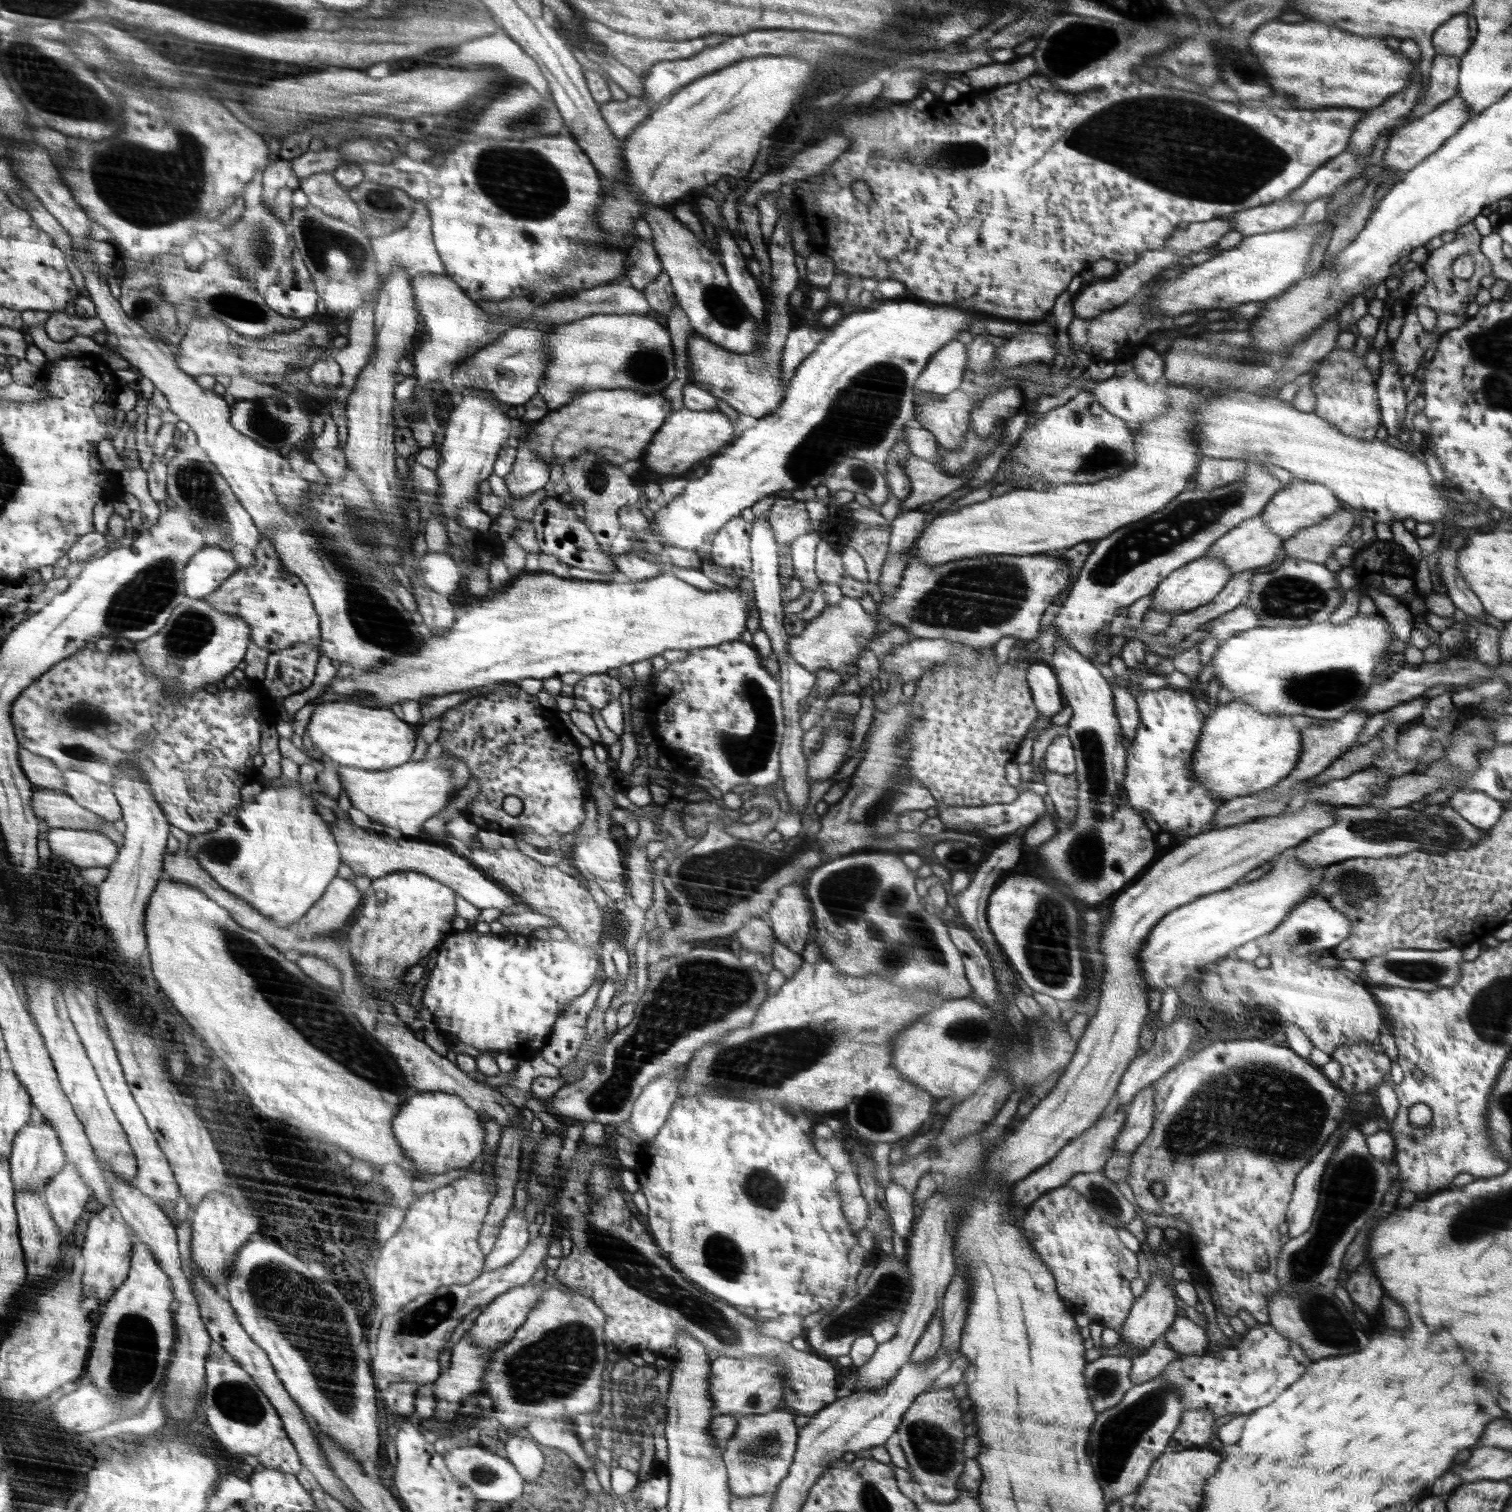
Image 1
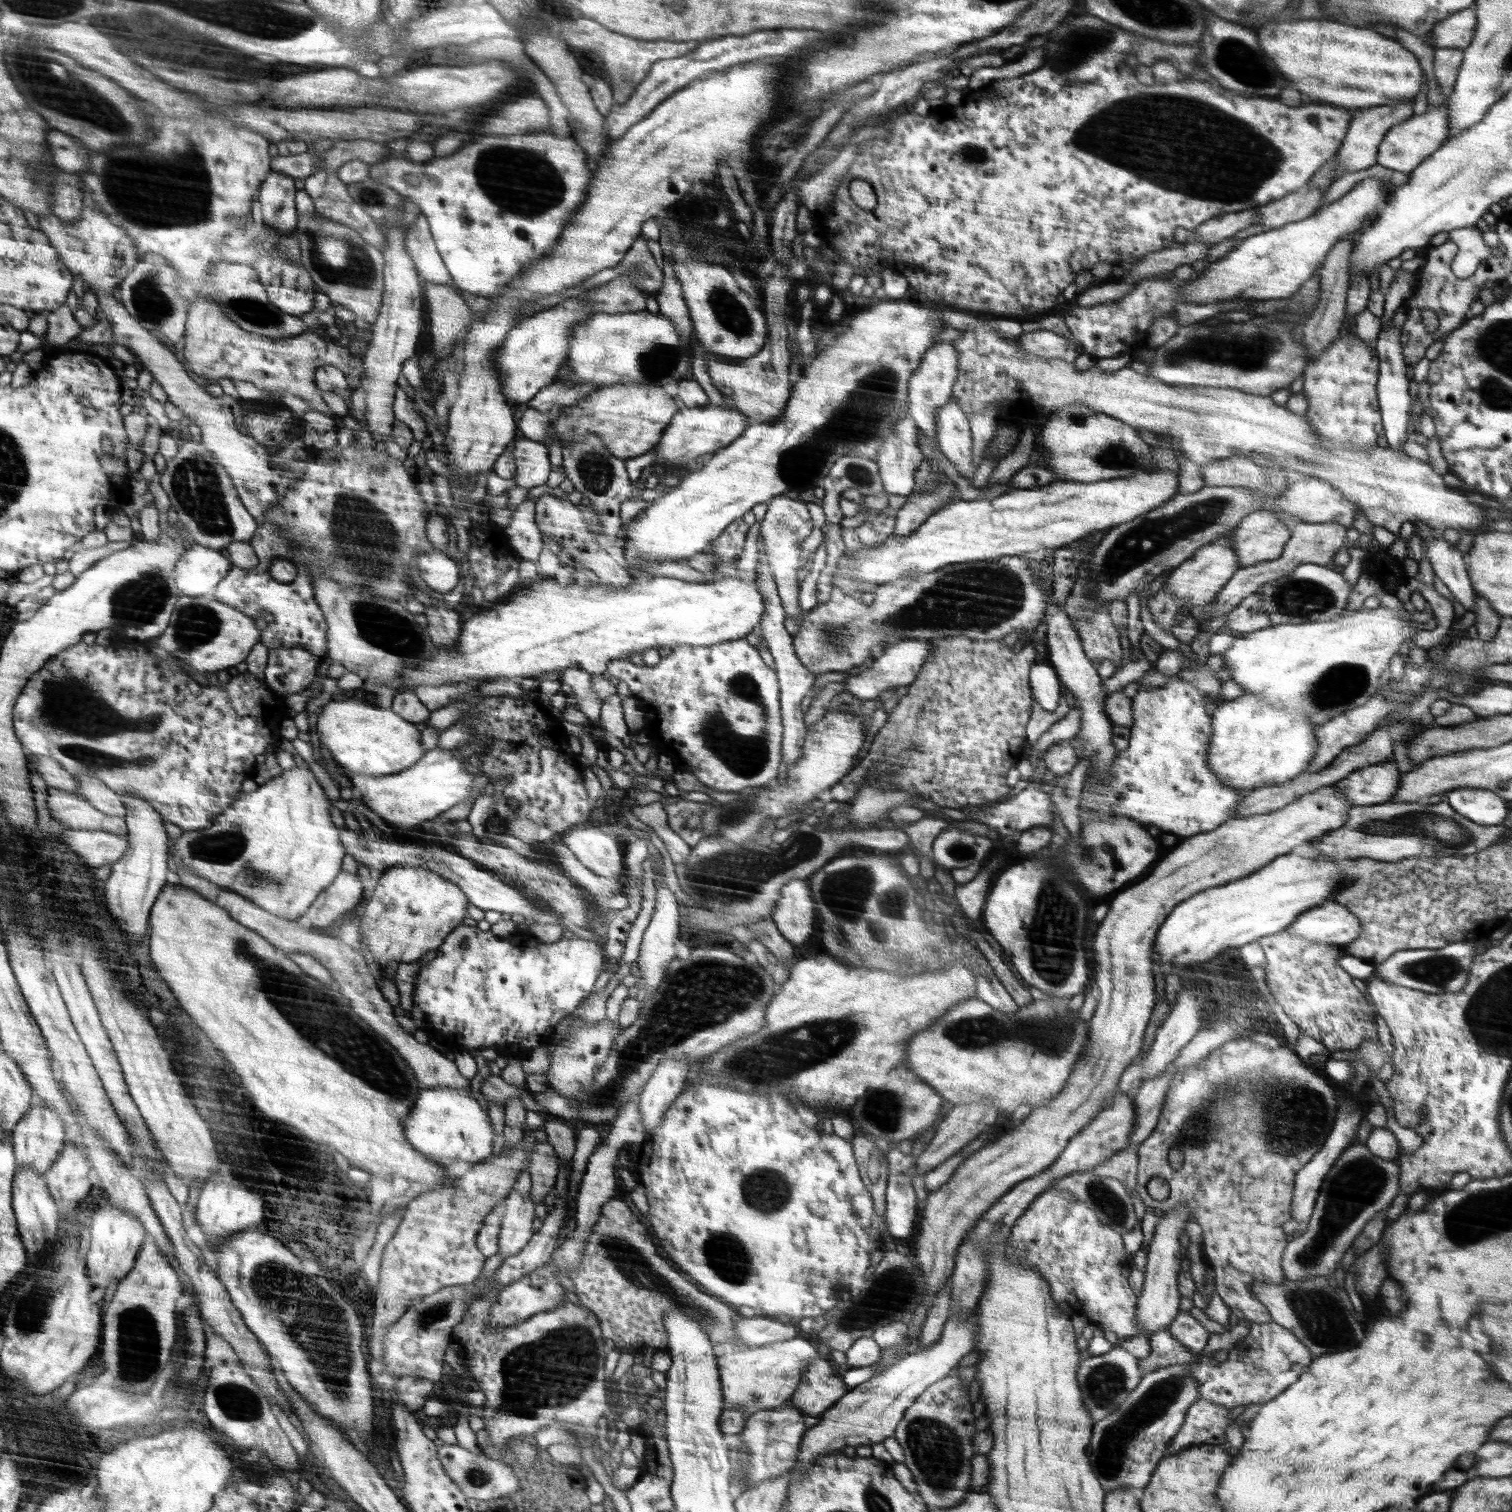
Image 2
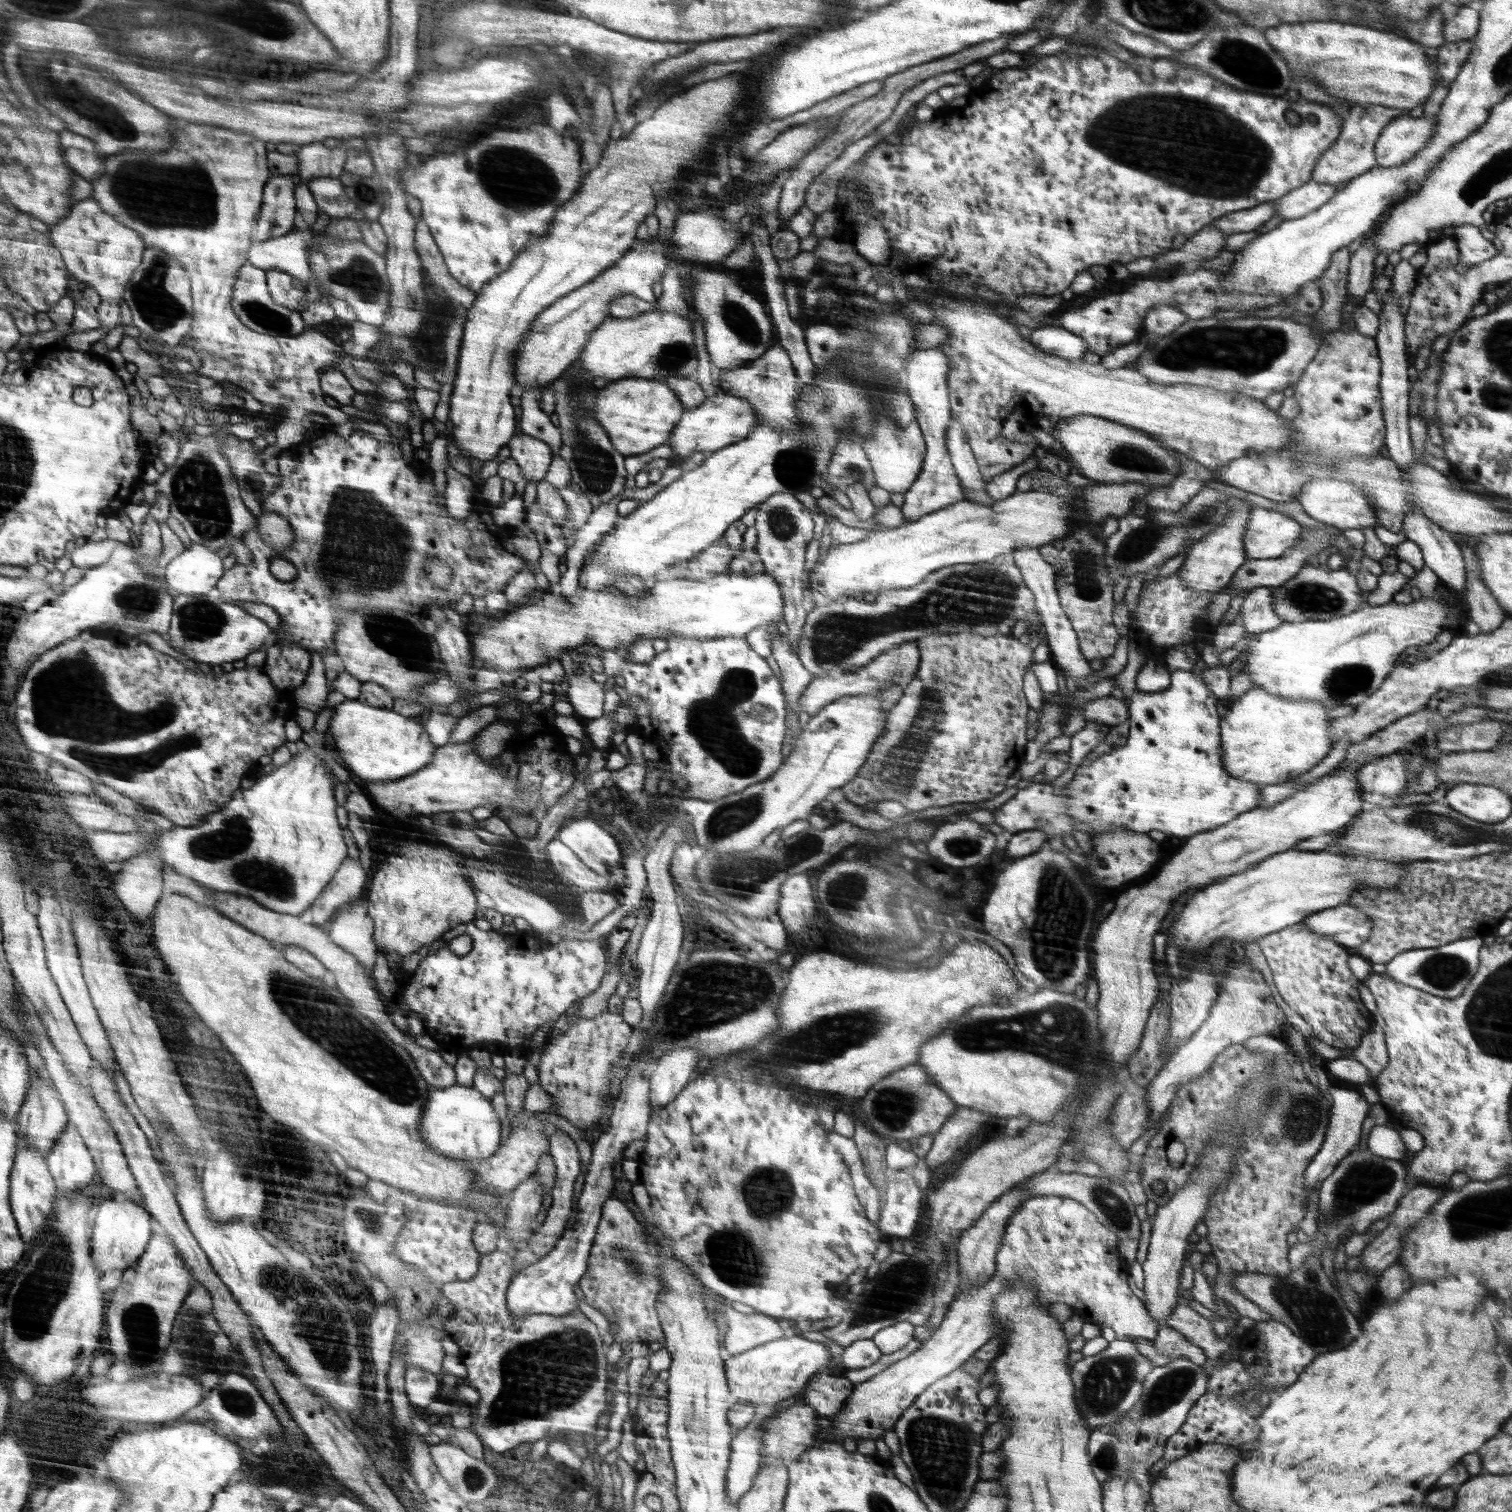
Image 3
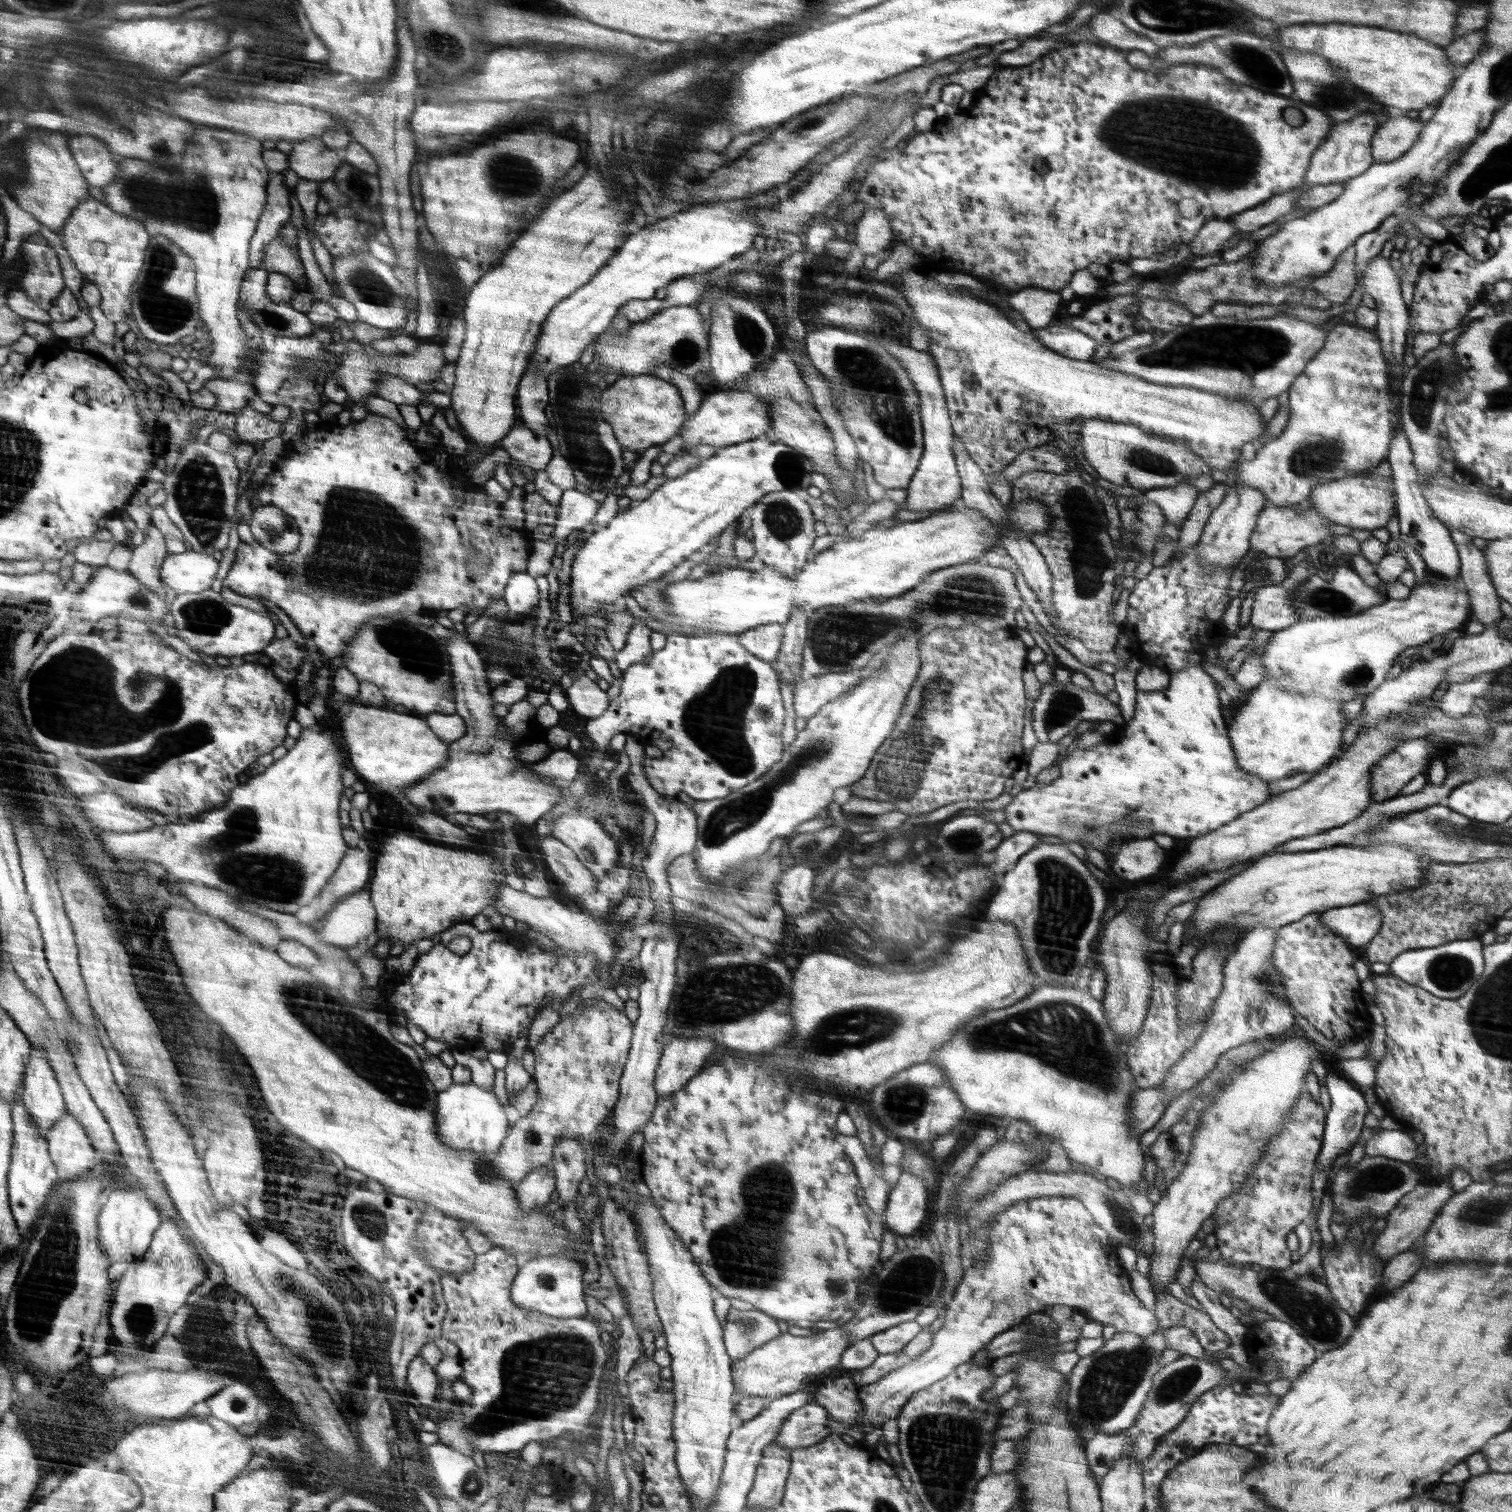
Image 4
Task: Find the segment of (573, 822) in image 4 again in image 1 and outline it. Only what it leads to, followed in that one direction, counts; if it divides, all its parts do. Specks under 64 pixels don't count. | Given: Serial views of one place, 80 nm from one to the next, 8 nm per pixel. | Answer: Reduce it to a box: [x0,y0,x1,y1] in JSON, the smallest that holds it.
[573,834,627,881]

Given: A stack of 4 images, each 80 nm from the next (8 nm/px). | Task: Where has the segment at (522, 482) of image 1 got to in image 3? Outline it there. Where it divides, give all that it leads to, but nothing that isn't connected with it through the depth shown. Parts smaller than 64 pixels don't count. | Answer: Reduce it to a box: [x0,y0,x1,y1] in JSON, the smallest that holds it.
[507,432,553,484]

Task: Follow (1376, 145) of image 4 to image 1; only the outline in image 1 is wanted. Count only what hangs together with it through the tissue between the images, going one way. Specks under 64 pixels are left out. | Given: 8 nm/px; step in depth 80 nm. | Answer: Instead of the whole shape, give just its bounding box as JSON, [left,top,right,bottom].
[1381,93,1469,173]

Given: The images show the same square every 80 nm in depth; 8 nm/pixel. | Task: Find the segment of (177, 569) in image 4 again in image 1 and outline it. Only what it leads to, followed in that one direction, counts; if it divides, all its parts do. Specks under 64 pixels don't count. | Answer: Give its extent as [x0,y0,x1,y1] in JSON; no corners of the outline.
[183,546,238,598]

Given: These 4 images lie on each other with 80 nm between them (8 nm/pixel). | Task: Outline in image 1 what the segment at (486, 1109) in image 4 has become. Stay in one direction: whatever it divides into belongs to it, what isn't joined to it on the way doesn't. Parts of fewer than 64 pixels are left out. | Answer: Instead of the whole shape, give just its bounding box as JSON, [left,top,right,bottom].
[392,1092,484,1179]

